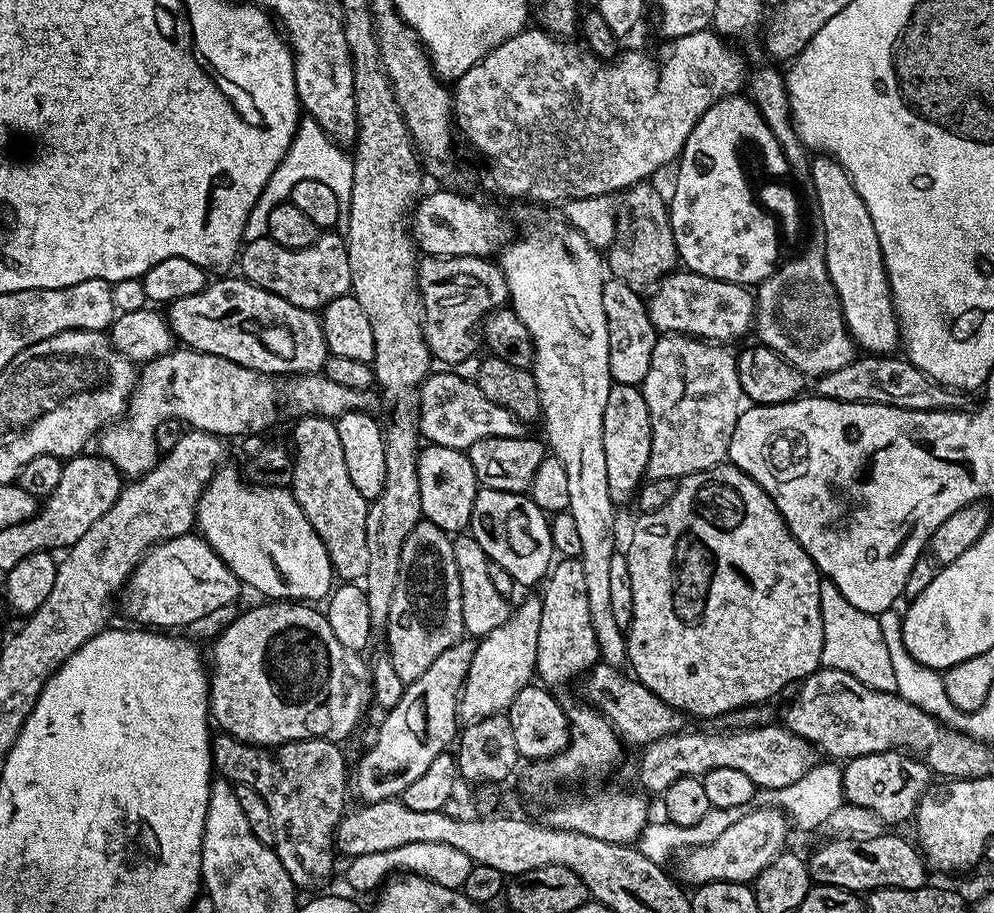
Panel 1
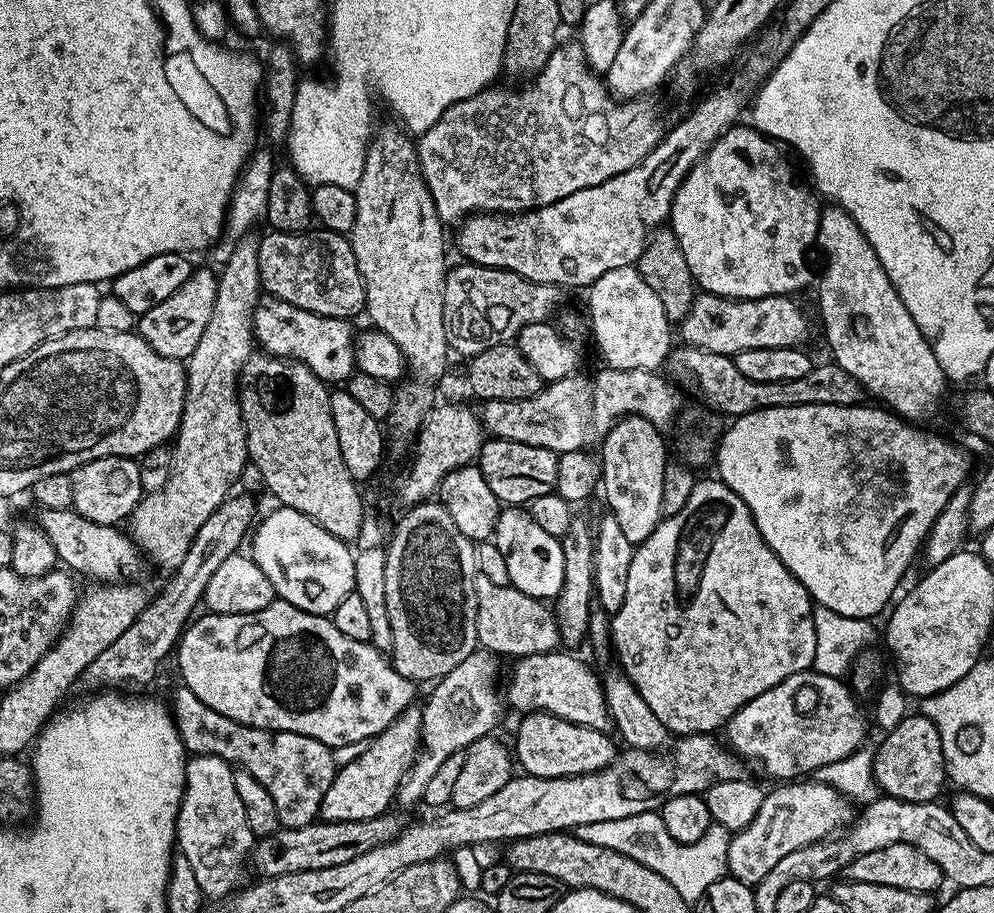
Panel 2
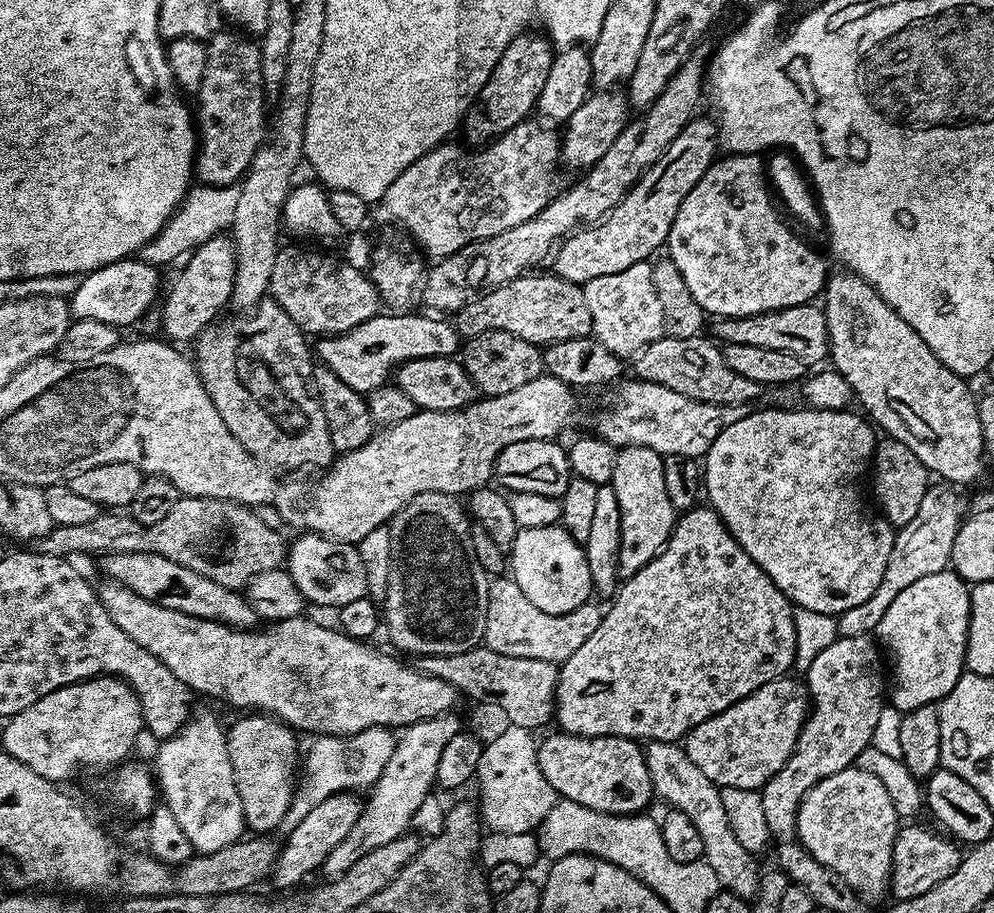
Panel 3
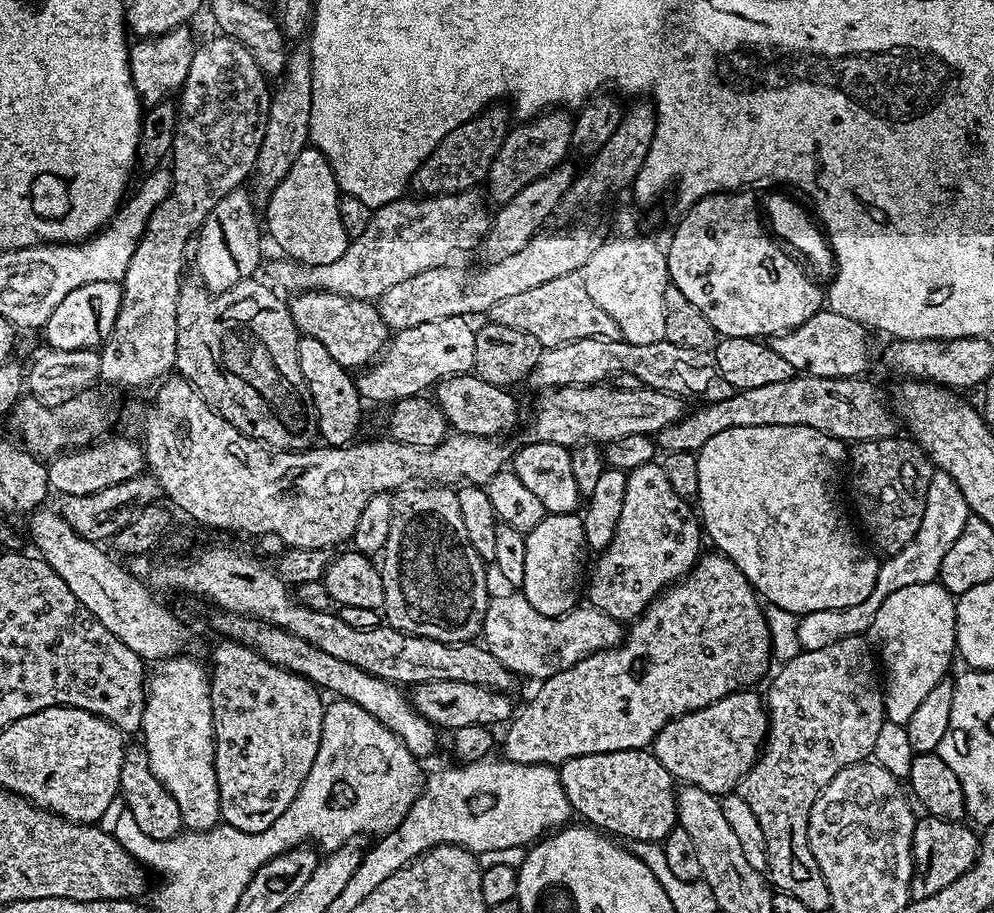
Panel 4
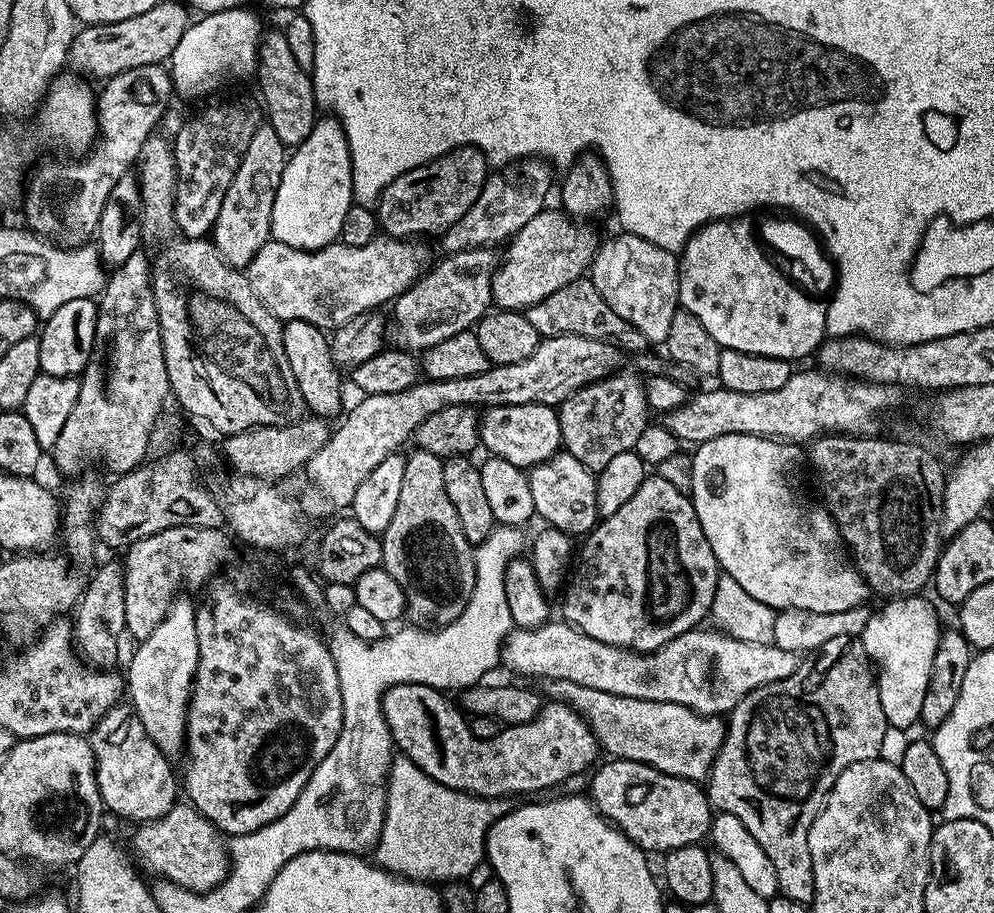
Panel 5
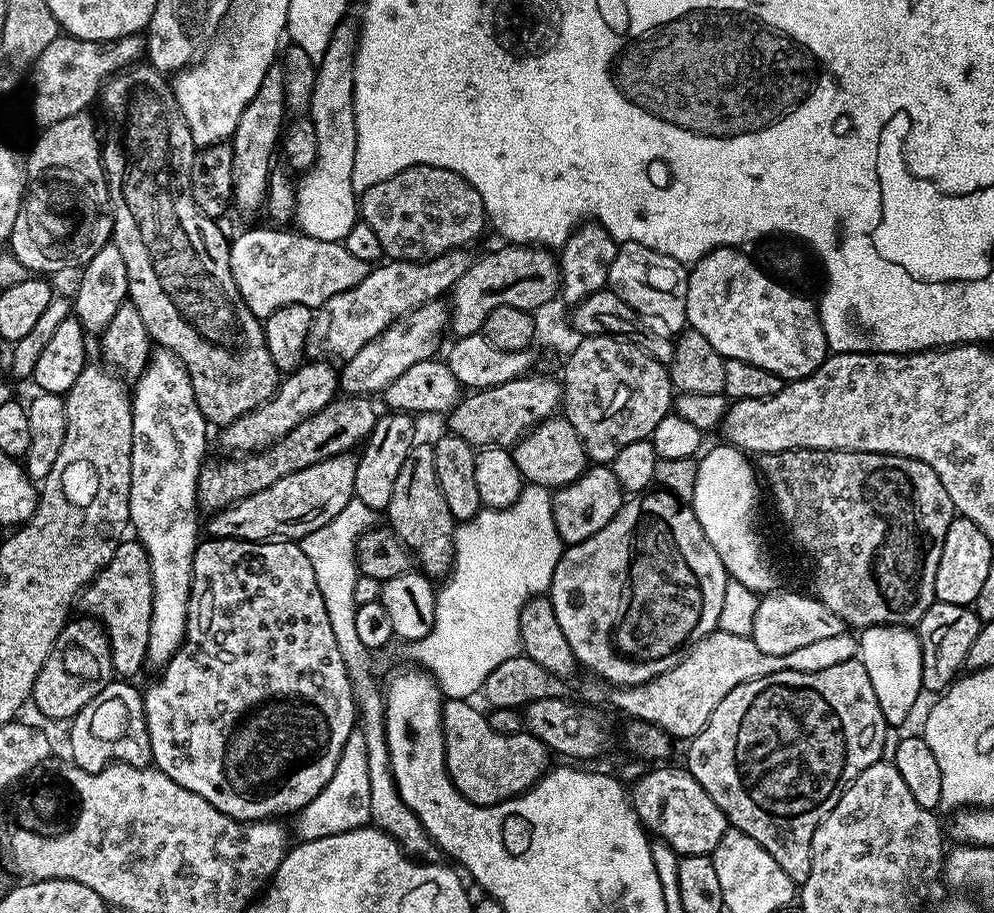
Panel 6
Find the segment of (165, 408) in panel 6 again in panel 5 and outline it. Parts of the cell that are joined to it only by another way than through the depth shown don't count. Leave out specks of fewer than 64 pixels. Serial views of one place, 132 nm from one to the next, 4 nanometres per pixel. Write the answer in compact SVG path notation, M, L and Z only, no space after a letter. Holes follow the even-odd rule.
M177 595L172 601L170 610L150 638L139 641L135 645L136 653L128 664L126 672L126 696L133 710L138 714L142 726L146 726L146 734L150 734L152 741L162 750L165 756L176 758L186 748L186 733L188 730L188 703L192 700L192 684L196 680L198 670L198 630L196 629L197 605L184 597Z

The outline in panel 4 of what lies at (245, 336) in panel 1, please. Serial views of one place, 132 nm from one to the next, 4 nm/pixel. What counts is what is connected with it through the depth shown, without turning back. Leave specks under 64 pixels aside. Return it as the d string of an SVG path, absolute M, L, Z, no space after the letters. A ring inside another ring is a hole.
M451 316L396 332L387 341L379 359L369 363L355 377L361 401L373 400L376 404L388 406L407 396L427 393L439 380L445 380L448 376L472 372L476 328L468 323L465 317Z

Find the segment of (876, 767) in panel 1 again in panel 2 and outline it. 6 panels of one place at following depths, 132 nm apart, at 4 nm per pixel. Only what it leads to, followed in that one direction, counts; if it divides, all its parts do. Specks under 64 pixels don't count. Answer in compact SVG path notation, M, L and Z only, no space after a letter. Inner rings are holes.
M923 714L900 720L888 732L888 737L874 752L874 778L885 796L893 796L906 802L930 802L939 797L946 785L942 738L938 738L938 726Z

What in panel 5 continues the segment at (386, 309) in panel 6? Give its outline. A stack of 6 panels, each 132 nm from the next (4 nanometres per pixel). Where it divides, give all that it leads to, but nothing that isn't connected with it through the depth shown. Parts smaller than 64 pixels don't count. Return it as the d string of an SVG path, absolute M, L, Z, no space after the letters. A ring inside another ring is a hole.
M529 158L519 165L517 172L512 172L509 176L504 174L489 175L488 181L482 186L482 194L478 194L478 199L474 201L474 206L454 226L450 226L442 233L444 240L444 252L465 252L467 248L486 248L496 246L496 243L507 241L516 235L534 214L545 211L544 199L548 196L548 191L553 191L552 175L554 169L547 160L539 158Z

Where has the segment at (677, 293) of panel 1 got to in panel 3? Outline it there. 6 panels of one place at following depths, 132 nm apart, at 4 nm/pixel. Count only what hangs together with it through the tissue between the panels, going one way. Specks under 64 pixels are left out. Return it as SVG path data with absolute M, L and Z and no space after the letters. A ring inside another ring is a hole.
M819 303L799 304L773 312L763 312L753 316L726 316L715 321L711 335L724 344L738 346L766 346L766 350L786 350L794 358L802 358L805 366L812 366L819 360L827 361L828 327L823 307Z

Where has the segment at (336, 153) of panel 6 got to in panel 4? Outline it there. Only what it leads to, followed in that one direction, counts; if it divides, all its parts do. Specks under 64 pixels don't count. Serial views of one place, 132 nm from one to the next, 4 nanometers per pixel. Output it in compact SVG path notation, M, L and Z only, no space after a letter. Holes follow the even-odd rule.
M311 146L304 148L302 154L298 154L290 174L282 180L269 199L268 220L266 216L267 235L269 232L273 242L286 255L293 256L296 259L293 261L299 262L301 265L315 266L338 262L338 258L342 258L342 254L346 254L350 243L350 237L346 234L346 230L342 230L342 218L338 218L338 202L341 195L341 190L336 185L336 179L332 173L332 167L328 165L328 159L316 148Z

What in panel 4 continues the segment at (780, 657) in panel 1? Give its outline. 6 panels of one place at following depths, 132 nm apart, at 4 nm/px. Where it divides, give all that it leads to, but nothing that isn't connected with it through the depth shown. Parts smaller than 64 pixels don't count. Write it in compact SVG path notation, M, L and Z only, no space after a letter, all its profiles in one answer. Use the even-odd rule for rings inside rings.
M705 551L697 560L695 566L687 576L671 583L660 595L655 596L648 604L648 607L631 621L629 630L626 632L626 639L619 646L614 648L601 648L599 652L591 652L586 658L582 658L574 666L554 674L551 678L543 681L536 692L536 697L529 704L524 713L517 715L515 719L507 725L508 733L504 736L503 755L514 762L523 764L550 764L559 766L566 763L570 758L578 758L586 754L602 754L603 752L617 752L618 750L634 750L635 748L644 750L651 745L656 736L670 723L680 716L685 716L687 712L702 710L722 698L726 698L732 692L747 689L755 680L760 680L764 676L764 671L768 668L768 663L773 663L773 650L771 631L768 629L768 622L765 616L765 605L761 597L753 588L751 581L742 572L735 562L719 551Z

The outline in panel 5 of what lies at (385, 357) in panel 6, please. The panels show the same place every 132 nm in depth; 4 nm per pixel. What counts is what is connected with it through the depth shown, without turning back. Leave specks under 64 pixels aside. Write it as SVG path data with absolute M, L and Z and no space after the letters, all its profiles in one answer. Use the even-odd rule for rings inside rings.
M491 247L467 248L465 252L449 253L438 264L427 269L415 284L396 297L390 311L390 340L397 349L413 354L423 354L428 349L438 346L438 342L444 342L446 338L454 338L454 334L462 334L475 329L484 313L489 311L492 304L492 279L498 267L498 256Z

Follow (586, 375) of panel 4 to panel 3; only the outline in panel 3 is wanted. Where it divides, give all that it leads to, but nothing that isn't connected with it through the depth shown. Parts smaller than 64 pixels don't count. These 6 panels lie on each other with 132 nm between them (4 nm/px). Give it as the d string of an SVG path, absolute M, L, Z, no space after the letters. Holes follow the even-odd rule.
M667 334L661 336L635 357L635 375L646 382L678 390L678 394L686 394L686 398L694 398L698 402L751 405L752 400L758 399L762 392L761 384L726 366L723 351L711 339L704 339L703 335L694 338L674 338Z

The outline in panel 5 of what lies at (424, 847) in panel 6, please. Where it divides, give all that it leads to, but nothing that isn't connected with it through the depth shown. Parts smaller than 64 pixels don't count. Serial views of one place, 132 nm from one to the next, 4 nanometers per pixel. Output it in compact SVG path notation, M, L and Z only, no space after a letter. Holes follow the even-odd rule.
M400 754L392 761L392 767L388 770L388 786L384 789L384 821L382 822L382 834L378 838L374 849L375 863L379 864L388 872L393 872L395 876L403 876L405 880L418 880L421 882L440 882L436 880L444 880L443 882L456 882L461 878L468 878L472 871L486 860L486 845L488 843L488 831L492 828L497 818L503 816L506 811L505 801L500 798L489 798L487 796L472 796L469 792L459 792L453 788L442 786L438 782L434 782L434 778L430 778L418 767L414 762L410 762L410 758Z

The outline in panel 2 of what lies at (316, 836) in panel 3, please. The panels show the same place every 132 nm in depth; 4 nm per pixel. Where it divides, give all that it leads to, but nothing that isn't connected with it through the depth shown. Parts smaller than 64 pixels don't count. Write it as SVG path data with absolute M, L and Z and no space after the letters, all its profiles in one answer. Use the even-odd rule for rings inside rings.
M413 706L407 708L398 719L382 734L373 736L364 744L364 752L354 758L354 762L337 767L334 782L330 782L330 790L326 790L326 798L320 803L320 820L330 822L356 822L369 820L375 816L385 815L388 807L393 807L398 786L410 770L412 759L420 747L420 715L421 709Z

